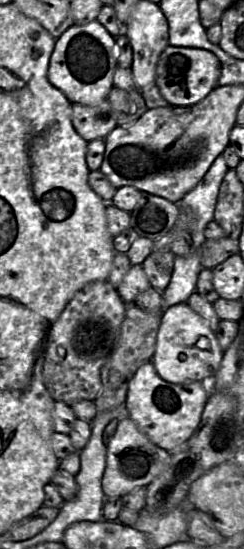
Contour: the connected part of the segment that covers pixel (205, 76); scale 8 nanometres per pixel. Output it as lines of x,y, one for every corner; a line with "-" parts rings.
169,45
157,61
154,84
169,105
191,106
200,102
217,87
220,73
220,62
212,52
198,48

